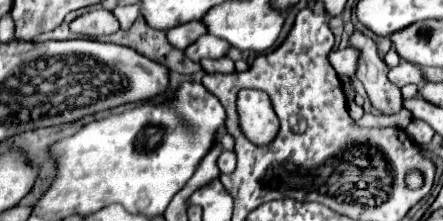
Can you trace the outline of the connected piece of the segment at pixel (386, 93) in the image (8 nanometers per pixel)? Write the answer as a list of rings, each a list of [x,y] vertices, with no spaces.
[[[354,32],[350,38],[350,46],[360,48],[362,56],[358,62],[358,70],[356,70],[356,78],[364,84],[368,98],[372,100],[372,104],[382,110],[384,114],[396,114],[400,112],[404,106],[404,98],[398,86],[394,86],[392,82],[388,82],[386,74],[388,74],[388,66],[386,62],[378,56],[376,50],[376,42],[366,36],[364,32]]]

